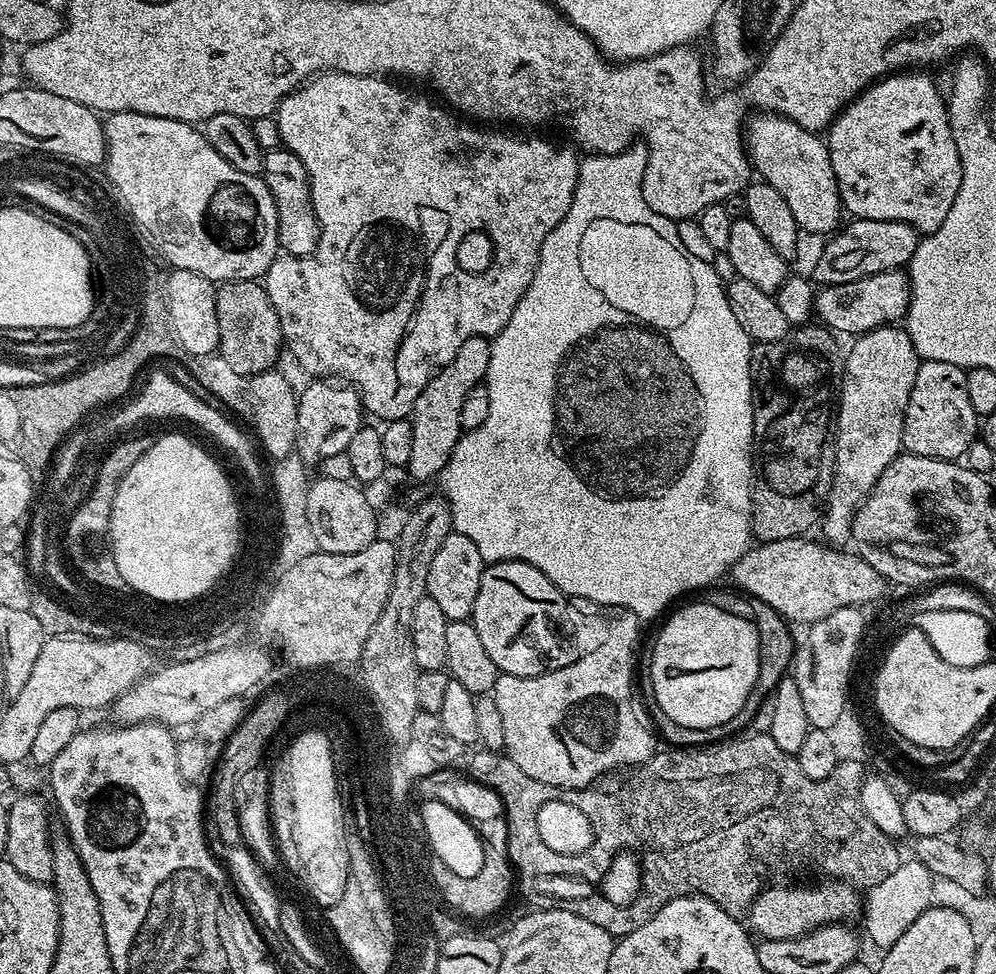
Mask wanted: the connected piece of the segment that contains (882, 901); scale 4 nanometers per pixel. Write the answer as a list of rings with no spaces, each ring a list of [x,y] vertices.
[[[915,858],[903,861],[898,870],[890,874],[885,881],[876,883],[868,890],[864,902],[864,919],[866,930],[871,940],[887,950],[931,907],[933,903],[934,877],[927,867]]]

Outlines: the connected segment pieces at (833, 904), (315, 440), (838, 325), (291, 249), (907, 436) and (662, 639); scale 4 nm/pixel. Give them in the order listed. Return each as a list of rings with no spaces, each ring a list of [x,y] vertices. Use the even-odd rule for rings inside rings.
[[[825,879],[816,882],[813,888],[772,888],[765,887],[756,896],[751,908],[746,913],[747,923],[757,937],[766,940],[798,938],[827,924],[844,924],[852,922],[862,912],[862,896],[851,884],[842,880]]]
[[[316,378],[308,384],[299,393],[296,401],[296,409],[298,410],[298,434],[296,435],[296,452],[304,448],[304,456],[318,456],[321,459],[320,452],[347,452],[350,446],[350,438],[354,438],[354,434],[358,434],[358,430],[362,426],[362,405],[360,403],[360,394],[355,387],[345,386],[340,382],[329,382],[324,378]]]
[[[895,268],[854,282],[842,282],[821,287],[815,293],[815,315],[823,327],[833,333],[845,332],[848,338],[863,336],[872,328],[883,328],[903,321],[908,315],[912,287],[908,281],[907,271]]]
[[[281,146],[265,151],[262,173],[278,210],[278,242],[290,256],[312,256],[320,241],[318,214],[314,214],[312,183],[299,156]]]
[[[925,360],[920,365],[914,378],[914,390],[910,390],[910,402],[904,415],[904,443],[907,451],[919,456],[929,456],[939,460],[959,461],[972,440],[978,436],[978,417],[974,406],[970,406],[970,398],[966,398],[965,369],[954,366],[950,362],[934,362]]]
[[[688,604],[685,608],[679,608],[677,607],[675,609],[677,612],[665,622],[664,629],[657,634],[656,645],[652,648],[652,696],[656,699],[655,707],[662,714],[666,714],[666,718],[678,722],[678,726],[686,726],[687,728],[722,726],[726,722],[730,722],[730,718],[734,718],[734,714],[738,714],[738,710],[742,710],[742,706],[746,706],[750,694],[756,690],[756,685],[760,679],[758,674],[758,662],[760,661],[758,630],[747,615],[739,616],[736,612],[727,612],[726,609],[719,608],[716,604]]]

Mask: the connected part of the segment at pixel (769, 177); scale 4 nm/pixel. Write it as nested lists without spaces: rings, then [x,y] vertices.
[[[775,114],[756,115],[760,116],[753,118],[752,125],[750,120],[746,128],[746,151],[755,175],[786,198],[801,233],[835,233],[841,223],[842,205],[827,143],[817,133],[798,126],[792,120]]]

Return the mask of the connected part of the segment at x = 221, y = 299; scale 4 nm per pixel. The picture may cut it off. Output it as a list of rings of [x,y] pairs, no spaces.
[[[230,280],[216,289],[218,310],[218,353],[224,358],[235,374],[251,378],[271,372],[277,367],[276,359],[280,348],[285,347],[284,335],[278,322],[278,314],[266,294],[260,280]]]

